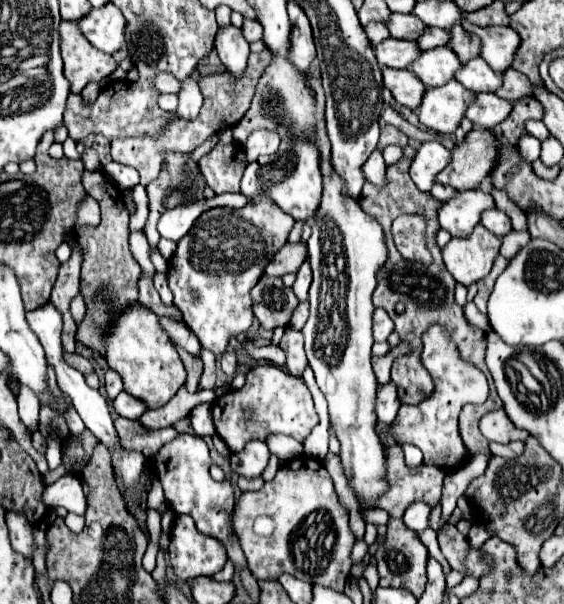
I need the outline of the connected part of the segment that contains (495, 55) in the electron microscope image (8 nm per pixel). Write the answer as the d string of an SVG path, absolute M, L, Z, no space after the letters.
M462 20L462 26L466 32L476 34L482 40L480 56L490 64L492 70L504 72L506 68L510 68L514 52L520 44L520 38L512 28L506 28L506 26L478 28L466 20Z

